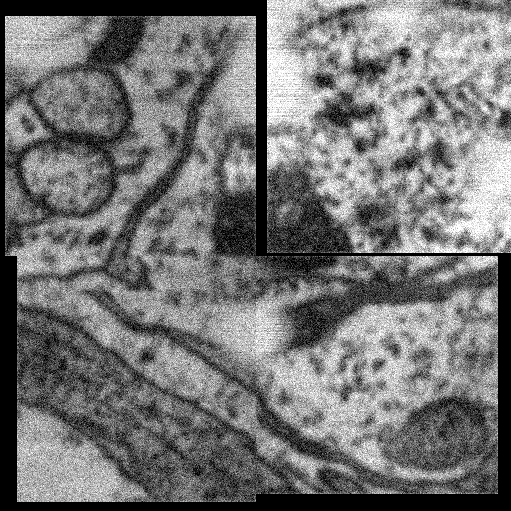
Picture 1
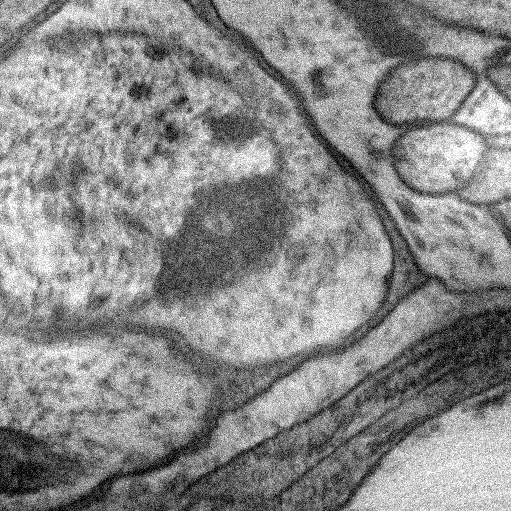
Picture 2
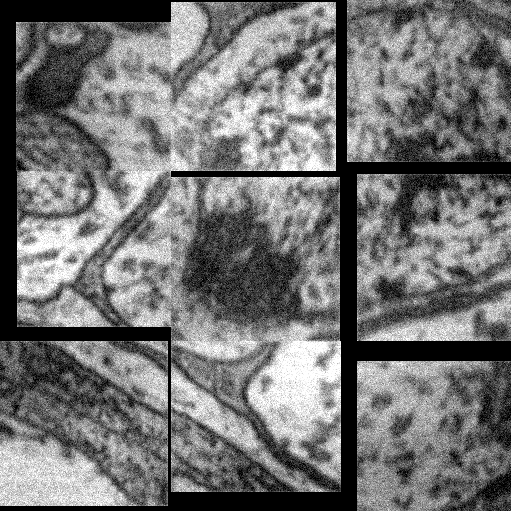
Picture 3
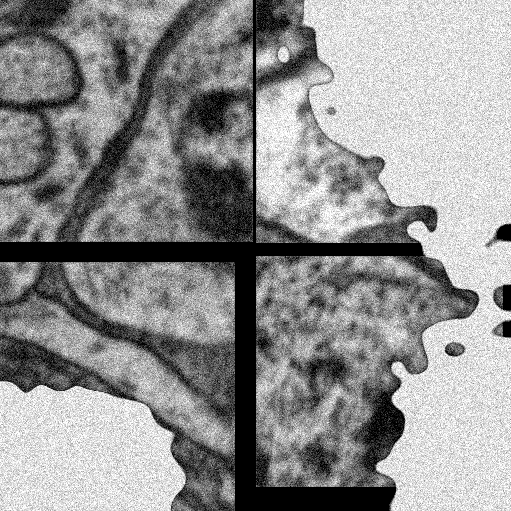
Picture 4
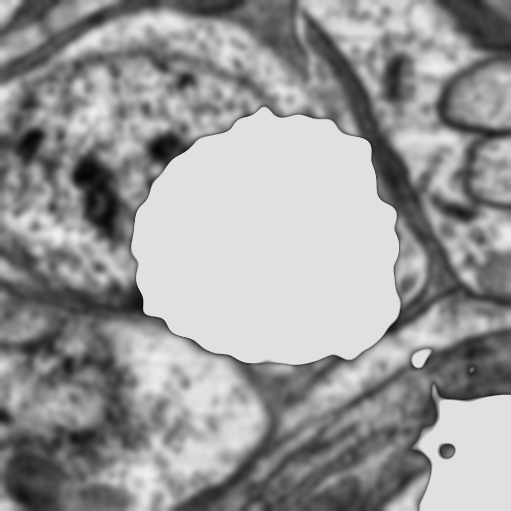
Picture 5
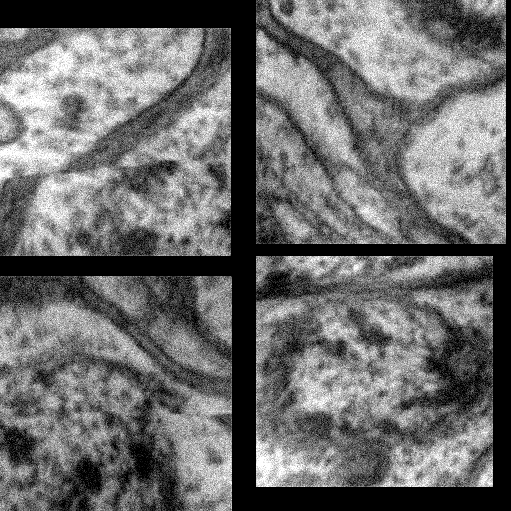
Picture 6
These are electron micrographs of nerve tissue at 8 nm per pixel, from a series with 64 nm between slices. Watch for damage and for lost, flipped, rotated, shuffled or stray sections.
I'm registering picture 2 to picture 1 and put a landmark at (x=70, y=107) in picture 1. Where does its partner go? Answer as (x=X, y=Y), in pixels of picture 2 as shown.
(x=432, y=94)

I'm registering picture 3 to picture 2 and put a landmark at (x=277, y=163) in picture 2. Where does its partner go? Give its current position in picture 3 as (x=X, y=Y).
(x=198, y=206)

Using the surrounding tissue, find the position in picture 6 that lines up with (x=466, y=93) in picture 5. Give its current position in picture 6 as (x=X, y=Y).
(x=1, y=118)

